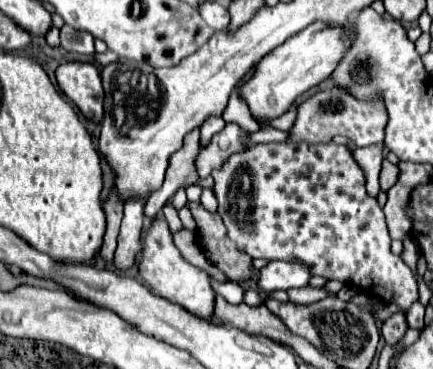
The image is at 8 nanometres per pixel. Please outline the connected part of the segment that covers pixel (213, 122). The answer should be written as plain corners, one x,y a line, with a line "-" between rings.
211,116
205,120
203,128
201,128
201,146
205,146
205,142
209,142
209,138
217,132
221,132
225,126
225,120
221,116

